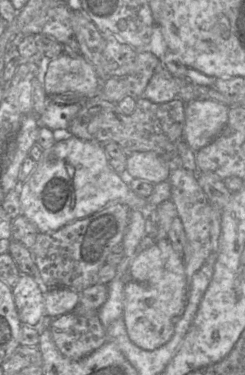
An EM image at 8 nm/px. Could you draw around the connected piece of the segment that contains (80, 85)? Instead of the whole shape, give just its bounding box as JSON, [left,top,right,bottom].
[43,53,102,97]

